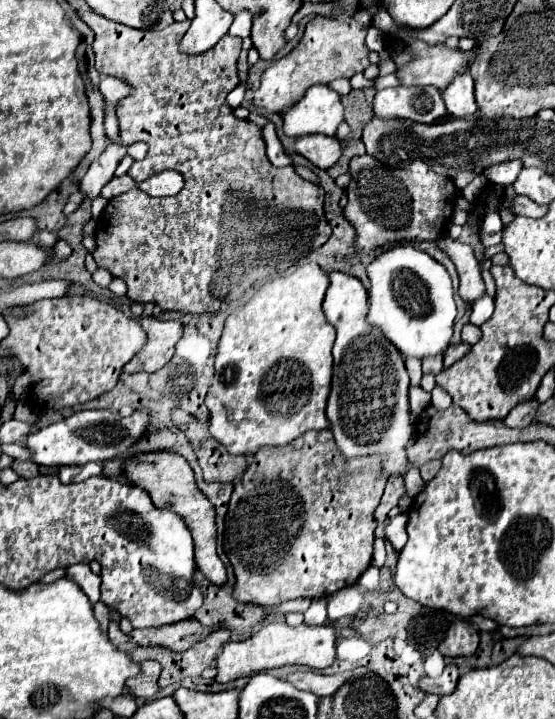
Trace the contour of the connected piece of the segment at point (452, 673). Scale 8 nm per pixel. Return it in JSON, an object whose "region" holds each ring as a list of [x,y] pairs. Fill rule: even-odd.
{"region":[[[447,664],[445,670],[437,676],[437,678],[429,678],[429,676],[423,676],[419,680],[419,688],[427,694],[437,694],[437,696],[445,696],[449,692],[455,690],[459,682],[459,670],[455,664]]]}

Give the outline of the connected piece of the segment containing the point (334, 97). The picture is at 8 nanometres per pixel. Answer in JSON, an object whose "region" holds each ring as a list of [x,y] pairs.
{"region":[[[313,84],[301,100],[283,110],[283,130],[293,138],[307,134],[335,136],[343,118],[341,96],[329,86]]]}

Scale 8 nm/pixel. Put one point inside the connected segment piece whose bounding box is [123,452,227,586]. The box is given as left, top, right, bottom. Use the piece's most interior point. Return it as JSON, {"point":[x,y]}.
{"point":[167,477]}

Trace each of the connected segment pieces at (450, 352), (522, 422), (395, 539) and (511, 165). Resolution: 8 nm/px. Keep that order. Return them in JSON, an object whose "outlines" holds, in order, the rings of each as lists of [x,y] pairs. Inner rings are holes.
{"outlines":[[[[461,342],[461,344],[453,344],[453,346],[449,346],[449,348],[445,350],[443,366],[451,366],[451,364],[455,364],[457,360],[461,360],[469,348],[471,348],[471,346],[469,346],[469,344],[463,344],[463,342]]],[[[529,400],[529,402],[523,402],[523,404],[517,404],[509,414],[507,418],[503,420],[507,428],[525,428],[533,422],[533,416],[535,416],[535,410],[537,410],[537,400]]],[[[399,514],[395,518],[389,520],[387,526],[387,540],[393,544],[393,550],[399,554],[407,542],[407,532],[405,532],[405,524],[407,524],[407,514]]],[[[511,160],[511,162],[503,162],[499,166],[491,166],[485,170],[485,176],[489,178],[489,182],[499,184],[499,186],[509,186],[515,182],[517,174],[521,172],[521,160]]]]}

